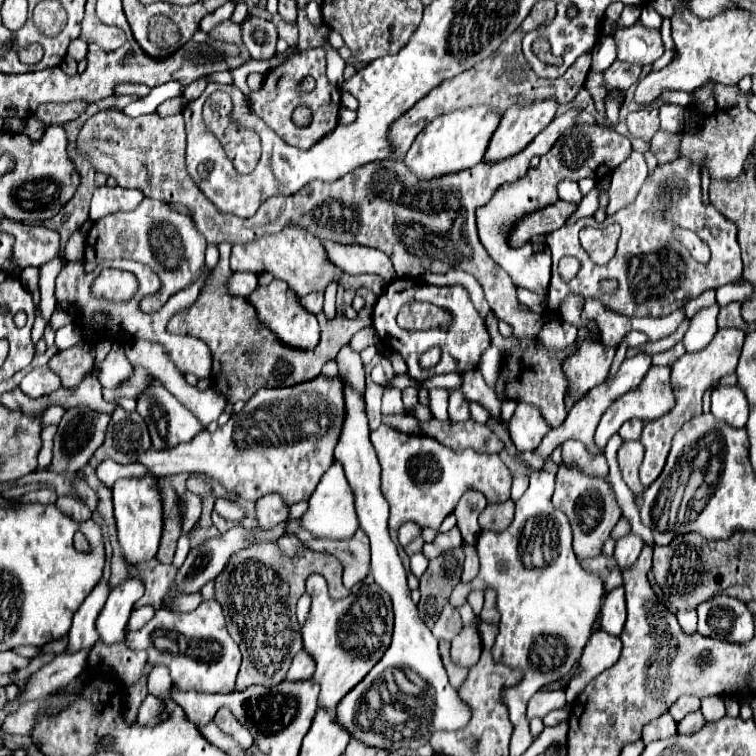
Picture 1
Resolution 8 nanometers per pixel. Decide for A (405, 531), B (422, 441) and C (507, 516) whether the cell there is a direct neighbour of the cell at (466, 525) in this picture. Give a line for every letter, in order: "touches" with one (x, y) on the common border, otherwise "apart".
A: apart
B: touches (476, 490)
C: touches (478, 517)

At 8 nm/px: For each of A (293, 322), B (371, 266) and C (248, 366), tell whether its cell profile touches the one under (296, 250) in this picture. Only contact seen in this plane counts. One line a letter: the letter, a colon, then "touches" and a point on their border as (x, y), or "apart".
A: touches (290, 286)
B: touches (336, 264)
C: touches (229, 259)

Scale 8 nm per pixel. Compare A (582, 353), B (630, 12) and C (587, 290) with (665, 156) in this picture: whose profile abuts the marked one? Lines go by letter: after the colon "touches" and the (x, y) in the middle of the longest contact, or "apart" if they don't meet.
A: apart
B: apart
C: touches (668, 162)

